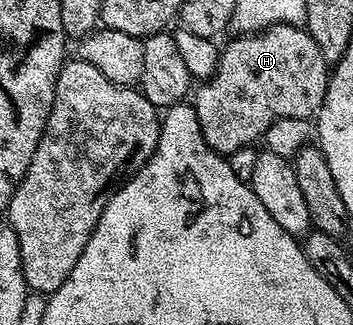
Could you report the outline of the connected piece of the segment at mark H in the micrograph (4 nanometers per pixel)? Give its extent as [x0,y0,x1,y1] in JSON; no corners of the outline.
[194,25,330,155]

